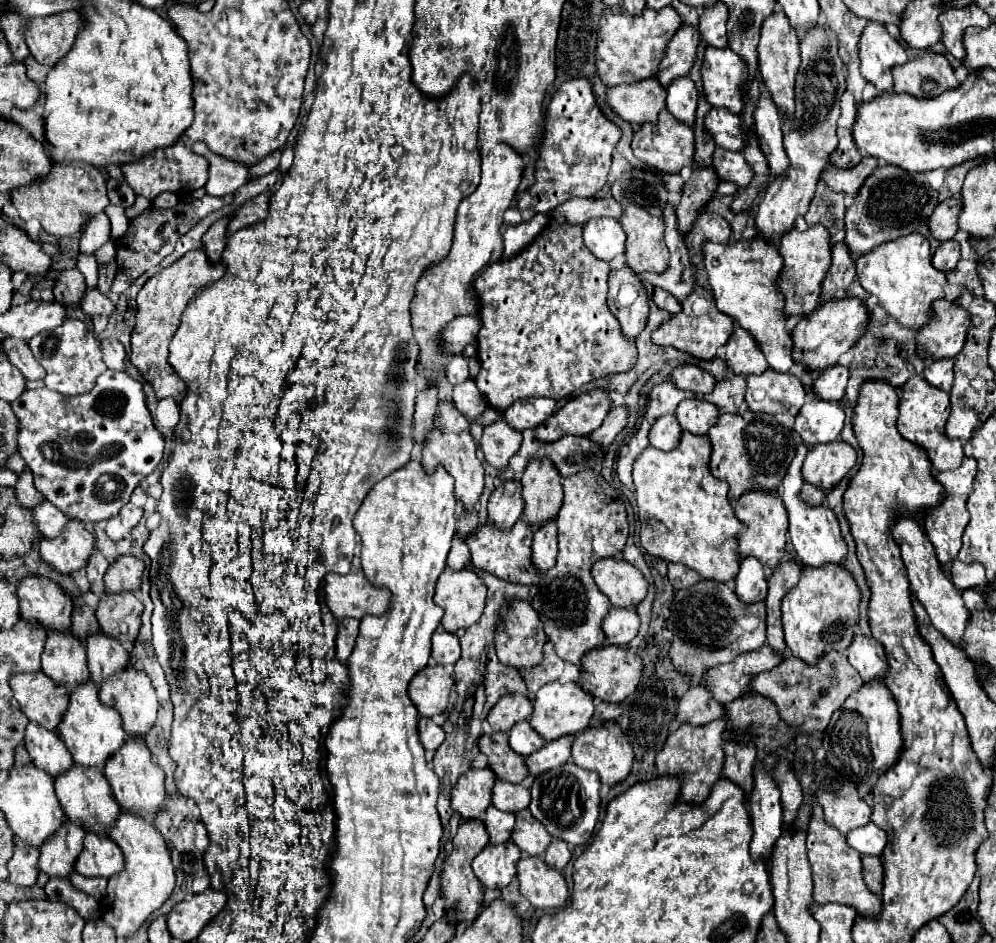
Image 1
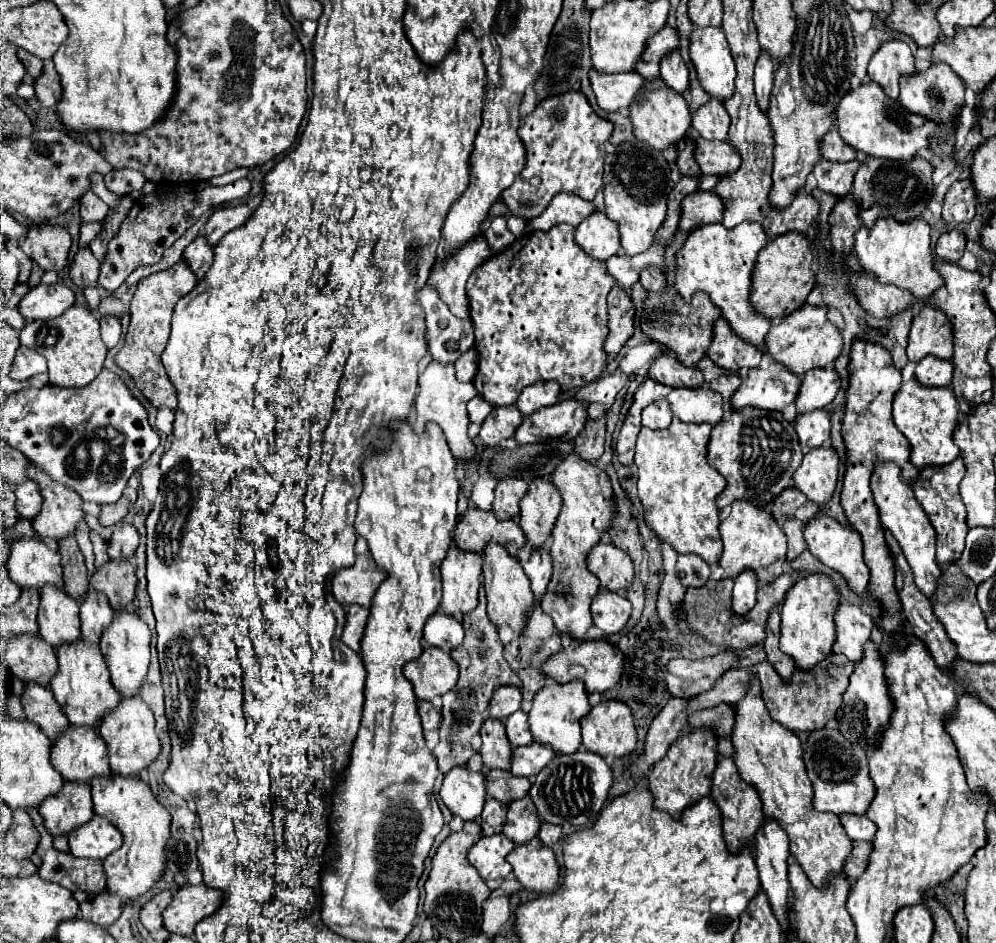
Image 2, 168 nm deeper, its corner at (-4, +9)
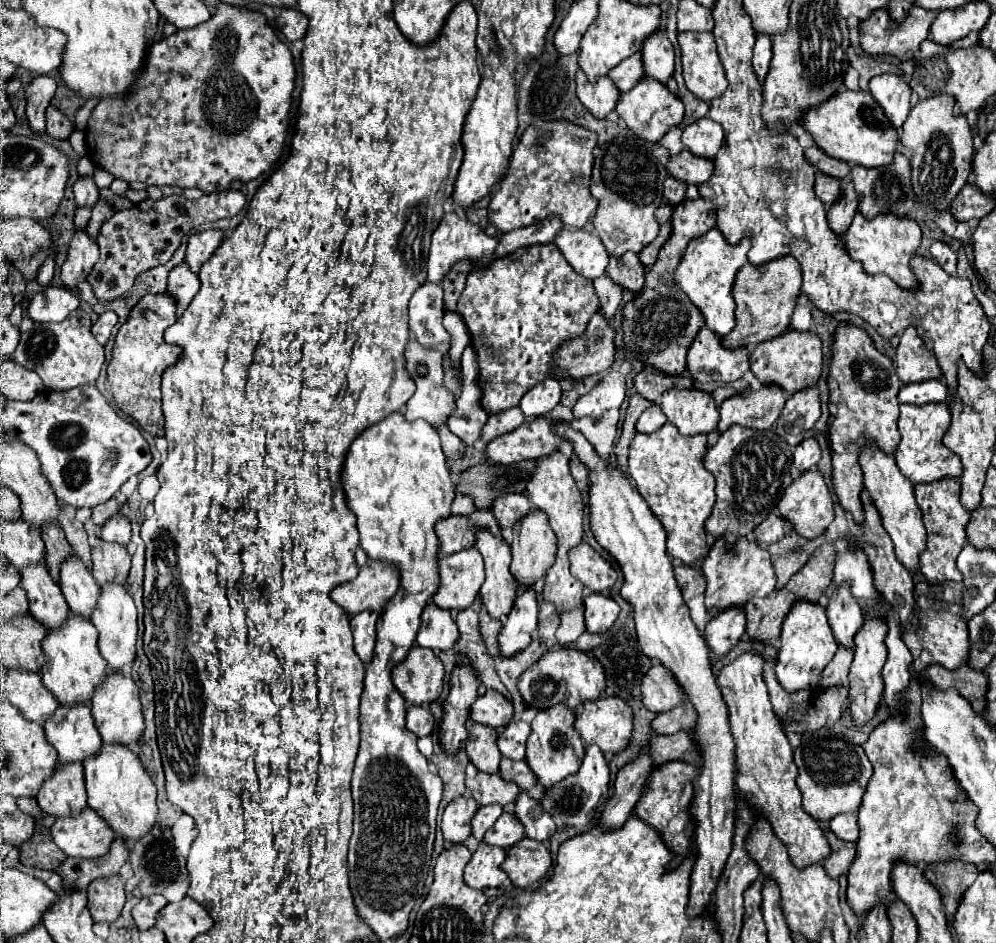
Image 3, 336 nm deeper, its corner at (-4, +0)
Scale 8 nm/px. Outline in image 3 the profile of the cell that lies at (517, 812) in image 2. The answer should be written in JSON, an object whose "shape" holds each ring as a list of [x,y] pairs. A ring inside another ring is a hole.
{"shape":[[[504,812],[494,828],[490,828],[490,832],[486,832],[484,842],[492,844],[492,846],[502,846],[502,848],[512,848],[512,844],[520,842],[524,838],[524,826],[520,824],[520,820],[516,820],[514,812]]]}

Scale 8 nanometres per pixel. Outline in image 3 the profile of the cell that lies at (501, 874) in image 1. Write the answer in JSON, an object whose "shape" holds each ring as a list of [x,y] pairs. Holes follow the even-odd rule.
{"shape":[[[480,844],[478,850],[472,854],[472,860],[464,868],[464,882],[476,890],[498,888],[508,878],[500,868],[504,858],[506,858],[504,848]]]}

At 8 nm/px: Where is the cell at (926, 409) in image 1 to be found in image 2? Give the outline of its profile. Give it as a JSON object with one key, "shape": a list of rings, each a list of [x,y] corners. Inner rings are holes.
{"shape":[[[910,379],[894,397],[894,423],[910,441],[910,463],[918,469],[928,465],[948,465],[960,455],[958,445],[952,441],[958,423],[958,401],[952,387],[920,387],[920,383]]]}

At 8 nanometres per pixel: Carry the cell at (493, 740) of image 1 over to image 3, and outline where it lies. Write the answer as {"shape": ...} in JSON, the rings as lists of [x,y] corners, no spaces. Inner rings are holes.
{"shape":[[[474,724],[468,740],[466,740],[466,752],[472,760],[472,764],[486,774],[496,774],[500,770],[500,750],[496,748],[496,736],[498,732],[494,728]]]}

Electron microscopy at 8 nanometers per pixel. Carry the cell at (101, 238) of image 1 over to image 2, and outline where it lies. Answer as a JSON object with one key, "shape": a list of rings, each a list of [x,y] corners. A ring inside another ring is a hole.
{"shape":[[[86,191],[80,197],[82,221],[102,221],[106,213],[108,213],[108,205],[100,197],[96,197],[92,191]]]}

